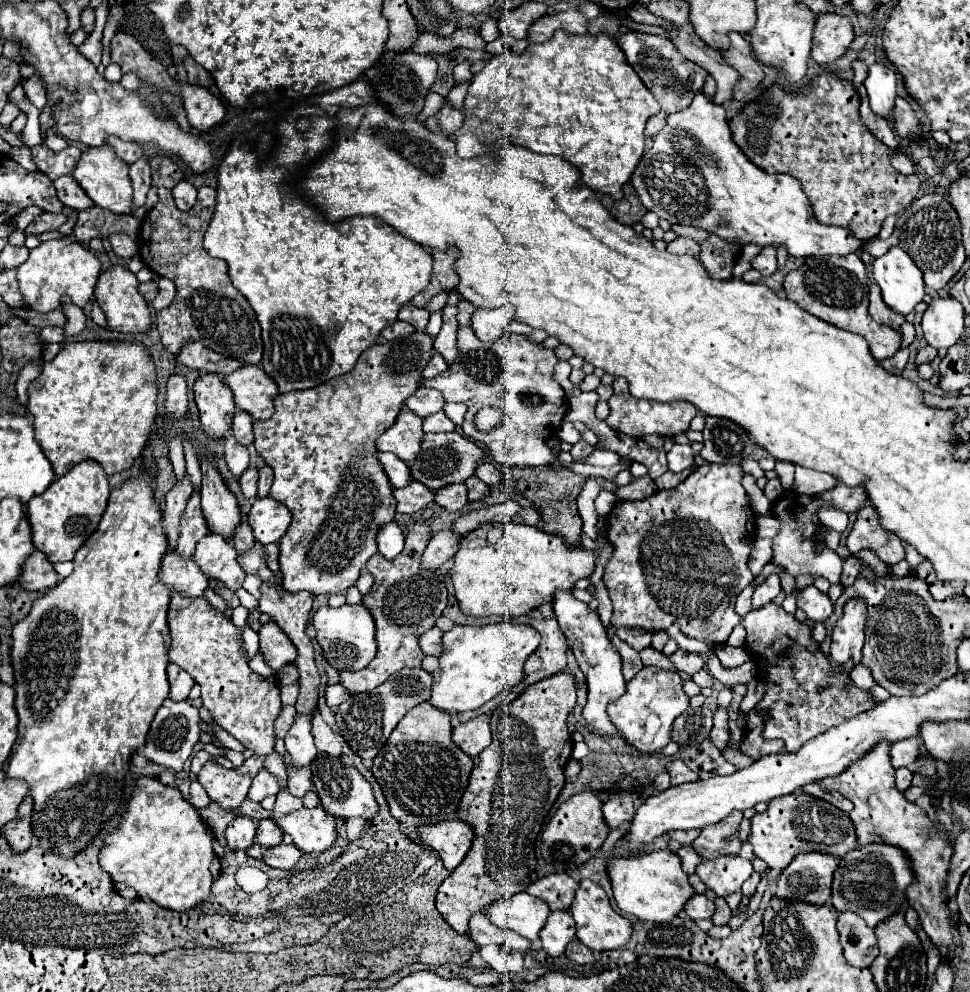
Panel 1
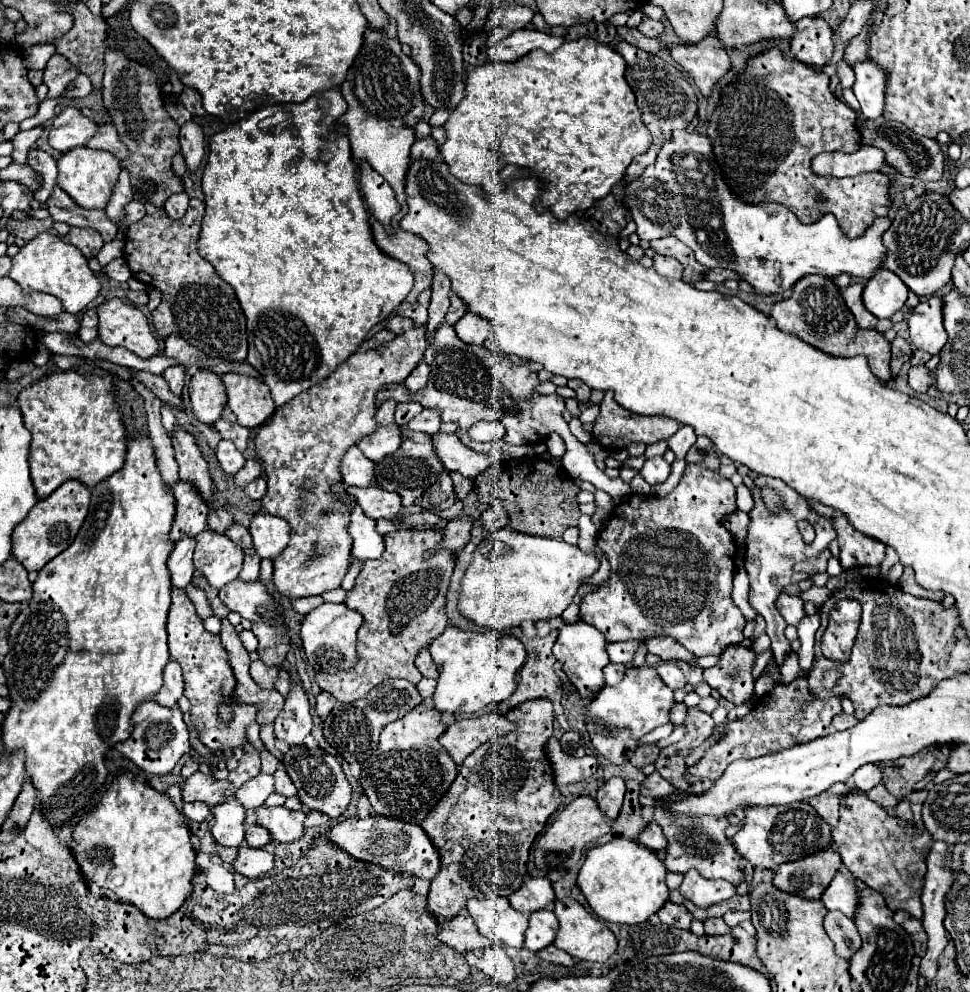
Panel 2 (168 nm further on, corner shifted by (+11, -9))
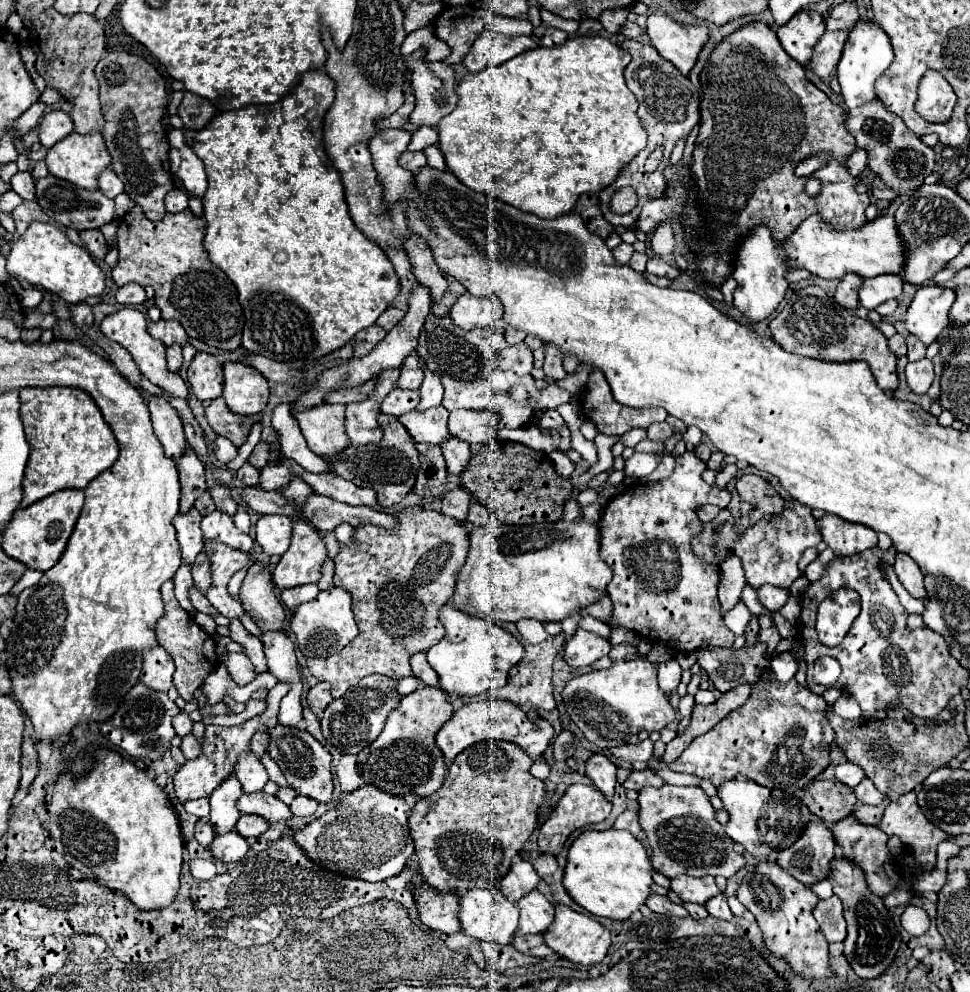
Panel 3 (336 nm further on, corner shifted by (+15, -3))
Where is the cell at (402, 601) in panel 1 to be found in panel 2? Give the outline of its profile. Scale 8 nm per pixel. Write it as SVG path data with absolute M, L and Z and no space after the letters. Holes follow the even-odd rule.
M426 527L426 529L408 529L408 531L394 531L384 537L384 555L376 561L364 561L364 567L360 575L356 577L354 587L346 593L346 605L350 609L356 609L362 613L364 623L358 631L358 663L352 669L346 669L342 673L316 673L316 683L322 691L332 693L340 703L352 703L360 697L364 697L370 689L376 685L388 681L388 679L406 679L410 683L418 683L422 679L422 673L416 669L414 659L420 649L428 647L444 629L446 629L446 593L450 585L450 577L456 565L456 555L448 549L436 549L436 545L444 539L442 529ZM434 549L434 551L432 551ZM432 551L428 559L424 559L424 553Z

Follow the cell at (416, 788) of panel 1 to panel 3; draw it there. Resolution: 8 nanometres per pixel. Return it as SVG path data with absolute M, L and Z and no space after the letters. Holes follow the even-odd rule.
M422 687L402 697L400 705L388 715L378 739L358 753L356 767L364 785L380 787L390 795L416 795L420 799L432 795L442 785L448 769L434 737L452 717L452 711L448 695L438 687Z

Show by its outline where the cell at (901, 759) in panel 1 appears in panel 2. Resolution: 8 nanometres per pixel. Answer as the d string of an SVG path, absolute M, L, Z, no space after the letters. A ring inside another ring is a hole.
M872 763L862 765L862 767L856 769L856 773L852 775L852 781L854 781L856 789L868 791L868 789L872 789L874 785L880 783L880 769L878 769L876 765L872 765Z

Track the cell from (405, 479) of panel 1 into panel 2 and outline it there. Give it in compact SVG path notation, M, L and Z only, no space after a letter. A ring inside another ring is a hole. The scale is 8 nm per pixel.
M350 447L342 461L340 461L340 473L346 485L356 485L356 487L368 487L372 483L372 469L374 463L360 453L358 447Z

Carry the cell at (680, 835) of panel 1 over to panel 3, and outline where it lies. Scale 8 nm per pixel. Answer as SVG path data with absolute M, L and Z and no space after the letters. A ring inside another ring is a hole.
M632 809L624 811L624 813L616 819L614 827L616 827L616 829L626 829L626 831L630 831L634 837L642 837L642 835L644 835L644 831L642 831L642 827L640 827L640 821L638 821L638 811L632 811Z

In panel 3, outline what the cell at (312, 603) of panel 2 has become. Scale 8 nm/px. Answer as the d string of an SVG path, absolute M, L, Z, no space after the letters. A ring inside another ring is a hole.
M300 585L300 587L292 587L292 589L284 589L280 597L288 609L296 609L298 605L312 601L318 593L320 593L320 589L316 585Z

